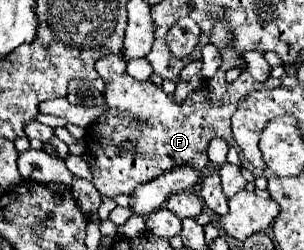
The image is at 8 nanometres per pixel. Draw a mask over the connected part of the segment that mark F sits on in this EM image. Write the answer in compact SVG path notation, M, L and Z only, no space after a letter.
M217 21L211 33L211 43L219 47L223 55L223 67L213 79L205 79L183 105L177 105L173 97L165 95L163 89L153 85L151 81L133 79L127 73L127 61L121 55L105 55L95 63L99 77L105 81L105 99L111 109L127 117L139 117L145 121L145 125L135 131L135 135L107 135L107 113L105 121L95 121L93 125L89 125L85 141L95 159L95 167L91 169L91 173L93 183L101 195L113 197L117 193L133 193L139 185L149 183L177 163L189 163L191 167L203 169L209 163L207 145L215 137L225 139L231 147L239 150L231 133L231 117L237 111L237 105L253 91L281 87L281 79L267 79L265 83L257 83L251 75L241 75L237 81L227 83L225 71L233 65L241 65L241 55L229 49L229 37L229 25L225 21Z

